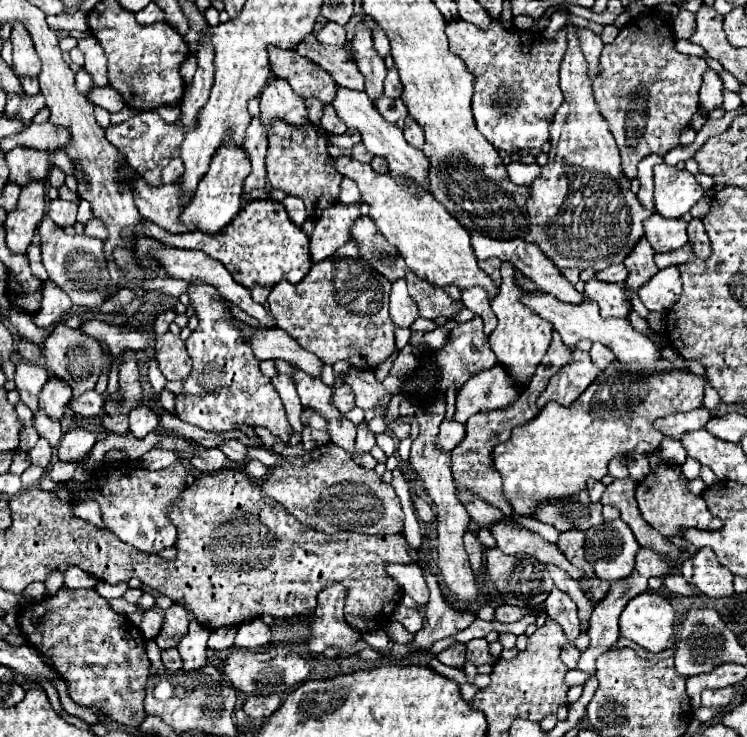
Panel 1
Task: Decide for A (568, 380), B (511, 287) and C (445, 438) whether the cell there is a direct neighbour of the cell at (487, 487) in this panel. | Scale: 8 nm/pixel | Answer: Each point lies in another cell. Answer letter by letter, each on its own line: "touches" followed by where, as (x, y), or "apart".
A: touches (549, 379)
B: touches (541, 360)
C: touches (463, 436)

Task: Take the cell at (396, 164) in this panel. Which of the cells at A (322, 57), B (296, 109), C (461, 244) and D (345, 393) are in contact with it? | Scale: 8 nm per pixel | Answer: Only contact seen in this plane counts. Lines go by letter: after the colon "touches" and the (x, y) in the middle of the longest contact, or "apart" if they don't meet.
A: touches (350, 87)
B: apart
C: touches (404, 179)
D: apart

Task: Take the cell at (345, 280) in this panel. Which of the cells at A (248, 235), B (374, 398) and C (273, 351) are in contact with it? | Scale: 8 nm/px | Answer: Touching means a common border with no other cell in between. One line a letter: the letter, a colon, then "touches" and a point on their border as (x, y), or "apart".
A: touches (297, 282)
B: touches (362, 369)
C: touches (299, 343)

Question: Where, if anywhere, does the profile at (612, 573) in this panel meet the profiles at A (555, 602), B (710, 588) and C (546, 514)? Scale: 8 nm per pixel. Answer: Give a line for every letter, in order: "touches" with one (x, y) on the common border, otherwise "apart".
A: apart
B: apart
C: touches (594, 526)

